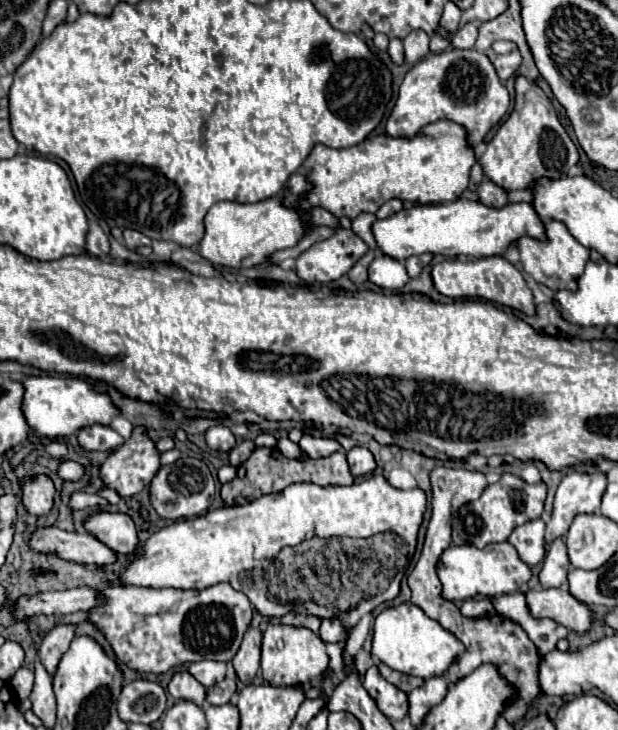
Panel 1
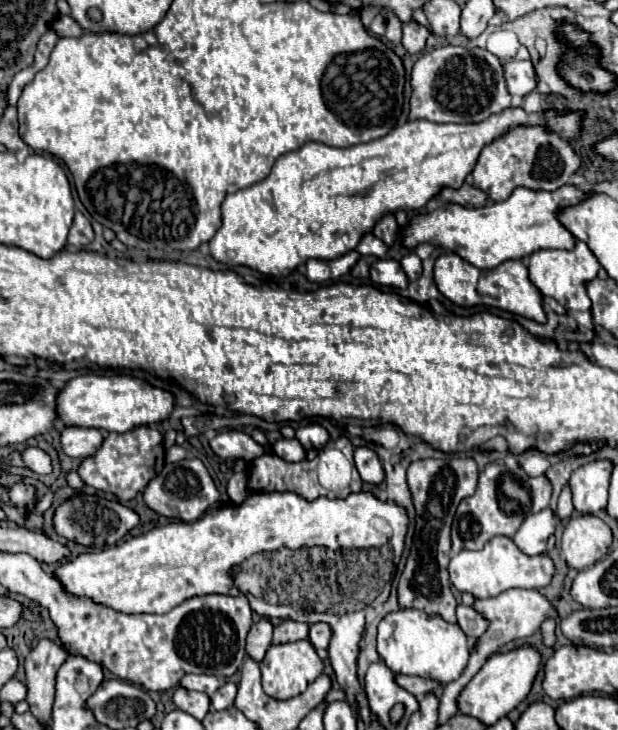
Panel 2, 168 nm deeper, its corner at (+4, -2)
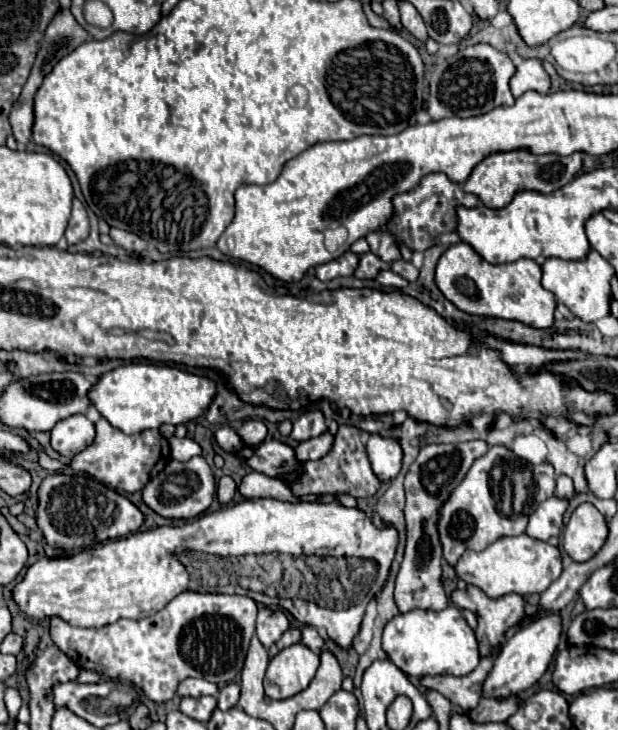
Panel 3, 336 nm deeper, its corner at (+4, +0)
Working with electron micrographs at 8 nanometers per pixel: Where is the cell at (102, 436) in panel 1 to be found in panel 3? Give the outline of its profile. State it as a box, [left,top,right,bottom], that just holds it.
[50,414,94,456]

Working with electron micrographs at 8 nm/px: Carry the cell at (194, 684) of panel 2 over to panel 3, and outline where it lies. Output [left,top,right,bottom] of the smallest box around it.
[178,678,218,698]

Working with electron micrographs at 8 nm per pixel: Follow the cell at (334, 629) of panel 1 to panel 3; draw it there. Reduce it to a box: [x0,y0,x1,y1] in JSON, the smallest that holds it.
[302,626,324,652]

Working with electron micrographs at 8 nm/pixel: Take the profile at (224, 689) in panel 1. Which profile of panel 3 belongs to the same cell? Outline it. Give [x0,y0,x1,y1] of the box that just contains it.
[218,682,240,710]

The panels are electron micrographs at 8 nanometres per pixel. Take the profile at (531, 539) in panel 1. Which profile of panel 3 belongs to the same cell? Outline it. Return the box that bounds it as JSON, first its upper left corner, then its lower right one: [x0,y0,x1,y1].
[526,496,568,540]

